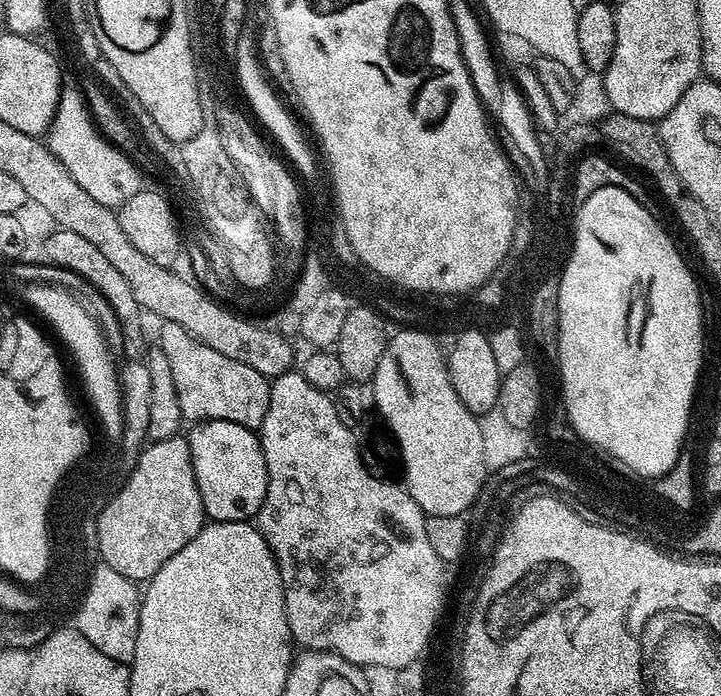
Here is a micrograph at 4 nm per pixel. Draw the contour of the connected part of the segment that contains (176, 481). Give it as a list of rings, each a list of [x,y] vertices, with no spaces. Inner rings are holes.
[[[177,434],[165,440],[157,440],[141,451],[128,480],[120,488],[120,493],[104,506],[98,518],[97,546],[100,550],[100,560],[126,578],[147,582],[166,561],[178,554],[178,550],[182,550],[182,546],[186,546],[186,542],[193,540],[202,531],[205,523],[202,494],[194,478],[194,466],[187,439]]]

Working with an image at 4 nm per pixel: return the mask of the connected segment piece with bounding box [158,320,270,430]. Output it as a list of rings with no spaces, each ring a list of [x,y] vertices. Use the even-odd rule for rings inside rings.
[[[165,320],[159,327],[158,347],[170,361],[174,386],[178,390],[178,406],[182,406],[185,421],[225,420],[259,429],[270,406],[269,377],[250,370],[250,366],[242,366],[242,362],[234,362],[234,358],[226,358],[226,354],[218,354],[218,350],[210,350],[210,346],[198,342],[174,322]]]

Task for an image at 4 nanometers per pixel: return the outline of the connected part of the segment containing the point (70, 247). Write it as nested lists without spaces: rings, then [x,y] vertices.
[[[65,228],[52,230],[48,241],[44,244],[44,252],[48,255],[50,263],[57,264],[57,269],[72,271],[88,282],[98,294],[102,294],[102,297],[113,308],[114,314],[117,315],[118,322],[121,324],[124,355],[130,361],[141,359],[146,352],[143,320],[145,317],[142,315],[142,309],[138,306],[138,298],[134,298],[130,285],[126,283],[126,278],[122,278],[122,273],[87,238],[81,238],[79,234],[74,234],[74,230],[66,230]]]

